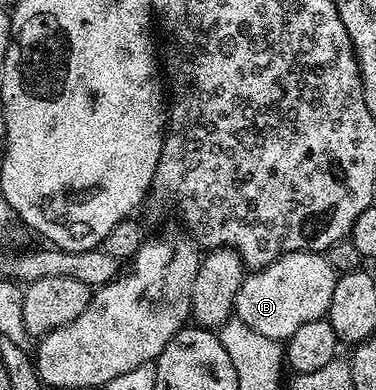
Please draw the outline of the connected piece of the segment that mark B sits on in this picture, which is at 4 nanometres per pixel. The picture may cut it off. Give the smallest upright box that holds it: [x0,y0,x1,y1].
[235,251,338,341]

